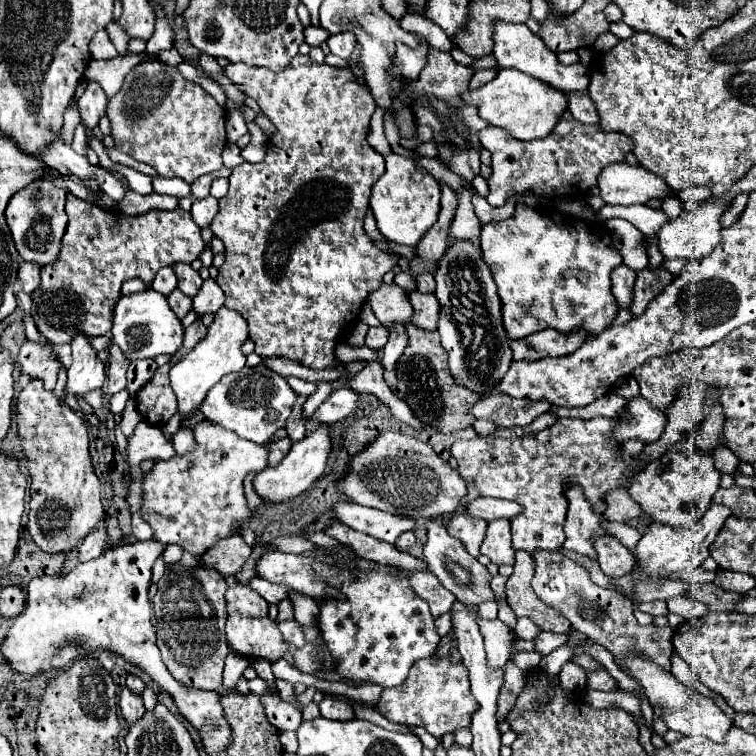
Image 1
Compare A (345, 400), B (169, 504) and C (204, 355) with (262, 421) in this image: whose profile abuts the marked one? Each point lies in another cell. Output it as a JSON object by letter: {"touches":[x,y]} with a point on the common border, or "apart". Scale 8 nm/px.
{"A":"apart","B":{"touches":[235,432]},"C":{"touches":[219,380]}}

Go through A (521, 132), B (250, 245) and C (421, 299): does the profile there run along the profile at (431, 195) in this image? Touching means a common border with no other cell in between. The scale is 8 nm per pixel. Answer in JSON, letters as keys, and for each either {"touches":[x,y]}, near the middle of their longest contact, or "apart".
{"A":"apart","B":{"touches":[376,181]},"C":"apart"}

